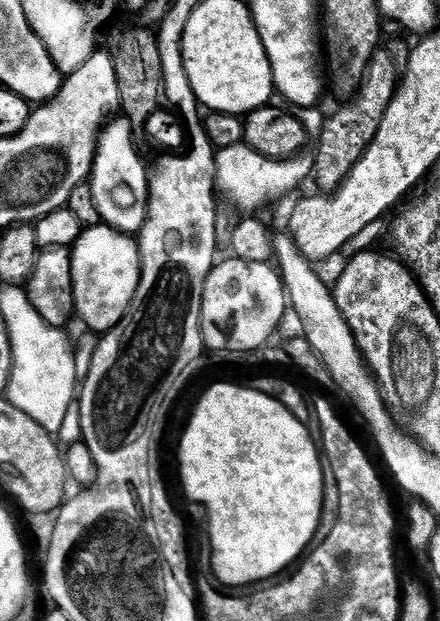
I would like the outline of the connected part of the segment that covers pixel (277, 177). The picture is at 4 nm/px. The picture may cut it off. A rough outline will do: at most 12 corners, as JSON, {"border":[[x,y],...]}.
{"border":[[242,142],[218,148],[218,189],[243,208],[291,195],[314,157],[272,160]]}

